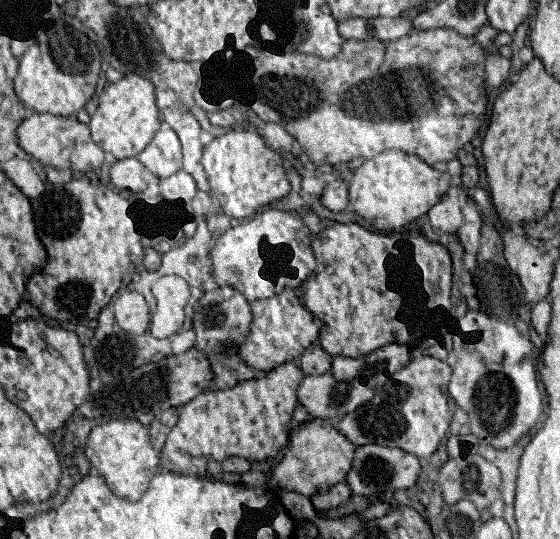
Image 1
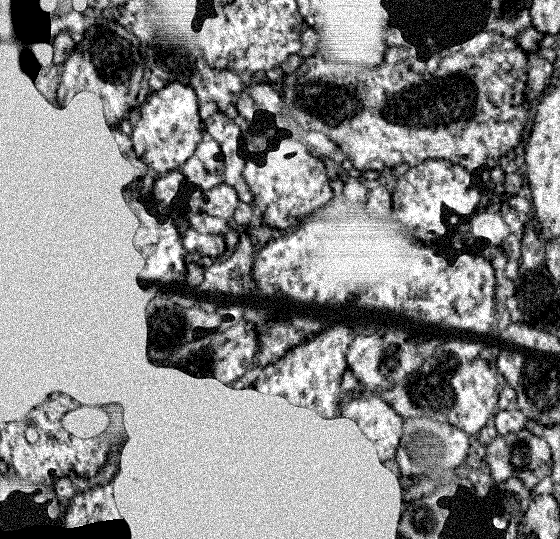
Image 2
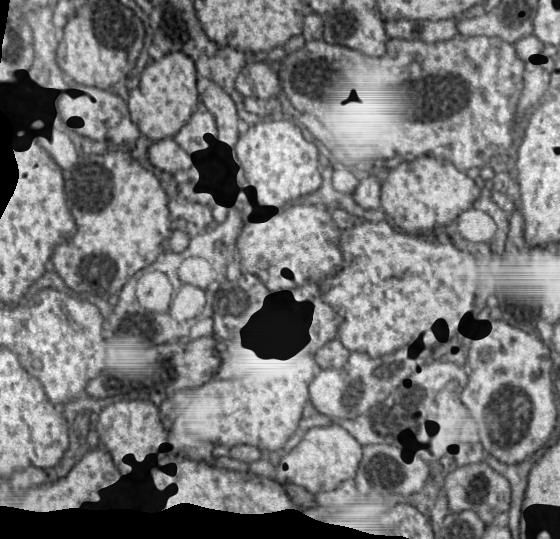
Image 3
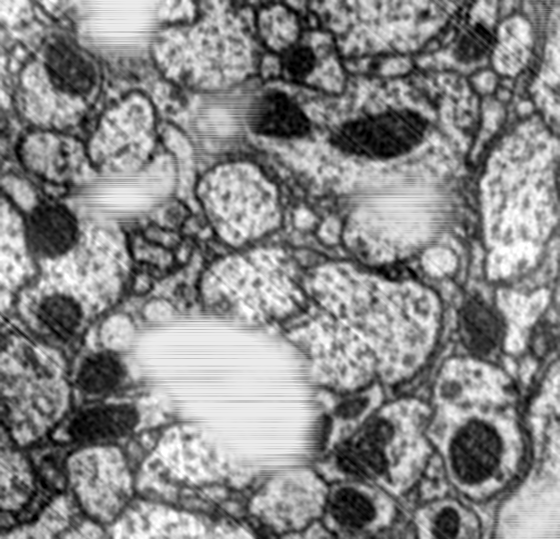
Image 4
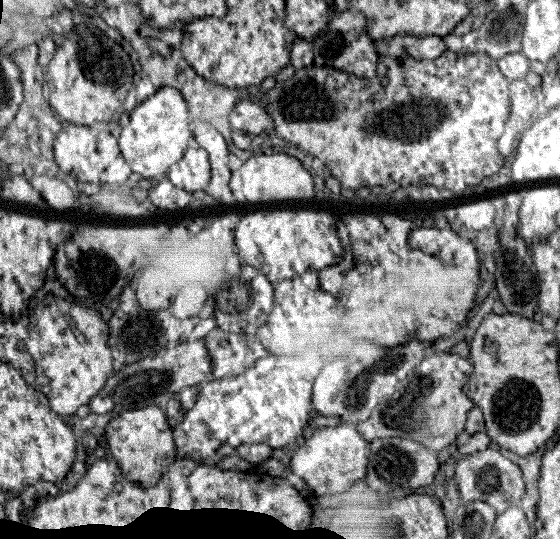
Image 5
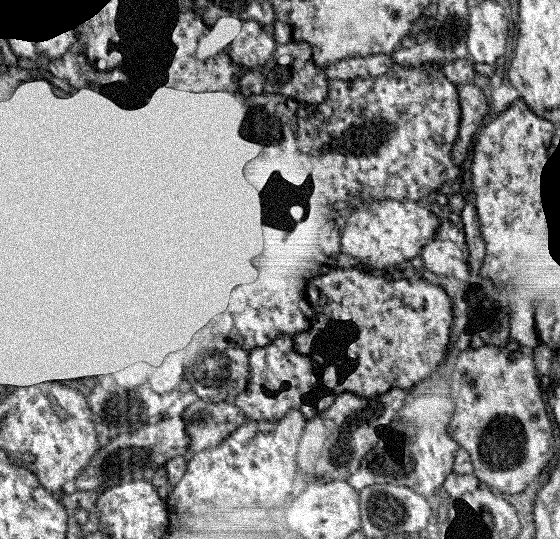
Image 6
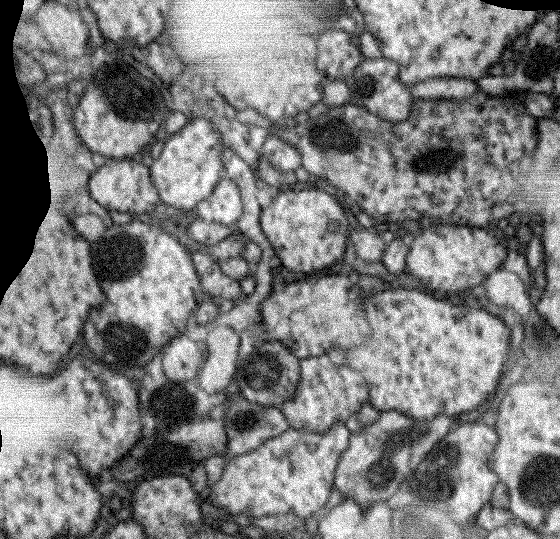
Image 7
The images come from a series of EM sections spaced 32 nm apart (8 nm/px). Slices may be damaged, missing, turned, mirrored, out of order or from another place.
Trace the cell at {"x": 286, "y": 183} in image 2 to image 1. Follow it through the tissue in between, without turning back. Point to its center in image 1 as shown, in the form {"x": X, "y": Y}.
{"x": 244, "y": 173}

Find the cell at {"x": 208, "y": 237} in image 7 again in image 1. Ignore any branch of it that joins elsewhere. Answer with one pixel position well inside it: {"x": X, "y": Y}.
{"x": 128, "y": 174}

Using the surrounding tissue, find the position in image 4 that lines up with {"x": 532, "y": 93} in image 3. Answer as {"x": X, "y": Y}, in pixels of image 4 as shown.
{"x": 491, "y": 126}

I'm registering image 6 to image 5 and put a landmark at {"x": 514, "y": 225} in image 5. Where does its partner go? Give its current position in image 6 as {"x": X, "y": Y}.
{"x": 481, "y": 264}

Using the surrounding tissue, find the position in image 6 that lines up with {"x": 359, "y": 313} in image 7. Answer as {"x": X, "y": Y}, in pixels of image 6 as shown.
{"x": 301, "y": 298}

